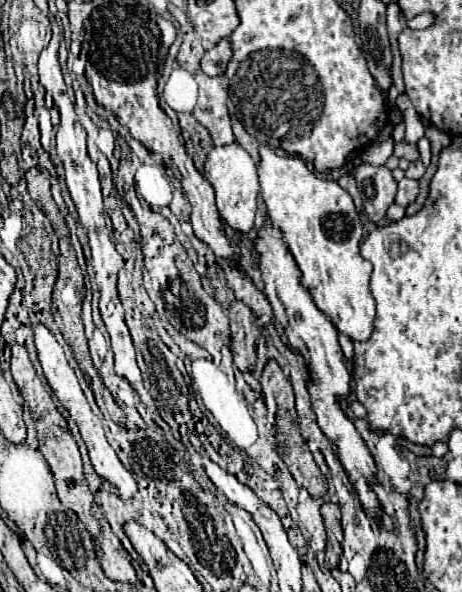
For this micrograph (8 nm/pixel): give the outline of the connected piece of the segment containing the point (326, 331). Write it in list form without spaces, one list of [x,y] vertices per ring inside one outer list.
[[[269,222],[265,224],[265,228],[259,232],[259,238],[255,240],[257,252],[261,254],[261,262],[259,268],[263,272],[263,280],[265,280],[265,294],[273,306],[273,312],[277,316],[277,320],[283,324],[285,334],[289,338],[289,344],[293,346],[293,350],[297,350],[303,358],[307,358],[313,364],[313,372],[311,372],[311,382],[309,382],[309,394],[311,394],[311,402],[313,402],[313,410],[317,414],[317,424],[323,430],[323,434],[337,444],[337,454],[339,460],[343,462],[345,470],[349,472],[349,478],[353,480],[355,492],[363,504],[363,508],[367,508],[369,512],[379,512],[381,504],[377,500],[377,494],[373,492],[371,480],[375,478],[375,462],[373,456],[369,454],[365,442],[361,440],[361,436],[357,434],[353,422],[345,416],[345,412],[341,410],[341,398],[345,398],[351,390],[351,376],[345,368],[343,362],[343,352],[341,346],[337,342],[337,328],[323,316],[323,312],[315,306],[311,294],[301,286],[299,280],[299,270],[291,258],[291,254],[287,252],[283,240],[281,240],[281,232],[275,230]]]

